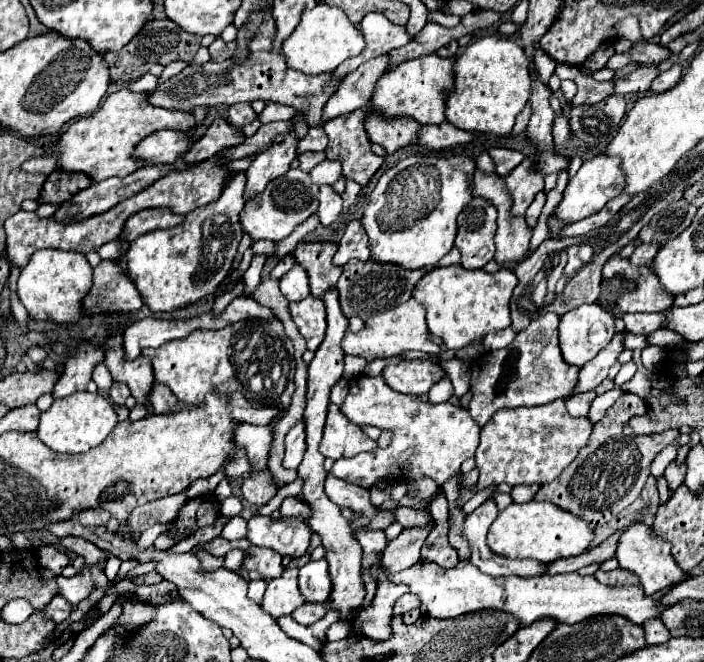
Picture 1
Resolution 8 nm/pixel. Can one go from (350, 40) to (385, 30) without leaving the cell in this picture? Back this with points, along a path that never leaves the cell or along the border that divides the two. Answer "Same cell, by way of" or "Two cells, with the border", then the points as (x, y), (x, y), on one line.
Two cells, with the border (332, 73), (343, 61), (356, 57), (357, 55), (359, 55), (359, 53), (363, 52), (366, 43), (359, 26)

